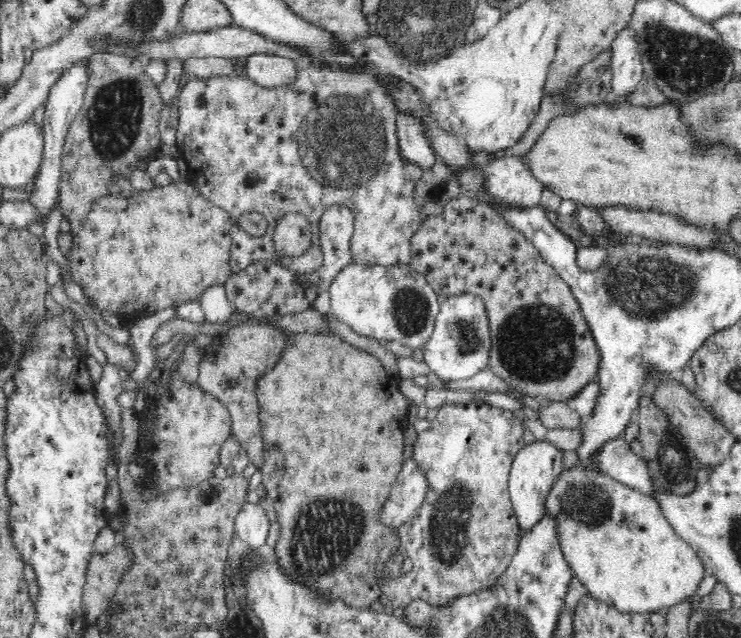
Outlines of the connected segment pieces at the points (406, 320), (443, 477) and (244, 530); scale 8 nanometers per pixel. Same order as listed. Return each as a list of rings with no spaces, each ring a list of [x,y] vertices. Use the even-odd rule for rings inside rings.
[[[353,261],[334,276],[329,293],[330,315],[361,335],[370,336],[375,344],[379,340],[390,340],[412,350],[420,349],[431,335],[439,314],[437,293],[412,263],[372,265]]]
[[[472,401],[466,405],[460,404],[444,404],[442,408],[438,410],[435,419],[429,424],[429,427],[422,432],[418,432],[417,439],[413,444],[414,454],[413,457],[417,458],[420,467],[426,471],[426,477],[430,481],[430,490],[424,498],[424,502],[420,505],[416,514],[410,517],[404,524],[398,527],[398,547],[410,557],[412,562],[412,570],[402,573],[402,576],[396,578],[381,578],[381,568],[379,569],[378,578],[380,579],[380,588],[382,592],[386,594],[389,600],[389,604],[393,607],[404,607],[414,600],[422,600],[431,604],[432,606],[447,605],[451,601],[460,596],[466,596],[483,591],[493,587],[496,584],[497,578],[506,570],[506,567],[510,564],[513,554],[516,552],[518,546],[518,536],[515,536],[519,529],[518,521],[516,520],[516,513],[514,513],[514,505],[512,505],[512,499],[510,498],[509,491],[509,470],[518,452],[519,448],[527,441],[528,433],[526,429],[519,424],[519,421],[512,415],[512,412],[496,408],[488,405],[483,401]]]
[[[245,502],[235,516],[235,533],[250,549],[260,548],[266,543],[270,522],[264,509],[257,504]]]

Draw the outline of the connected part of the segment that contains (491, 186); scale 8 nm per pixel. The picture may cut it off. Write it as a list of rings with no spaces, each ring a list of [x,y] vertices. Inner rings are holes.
[[[506,155],[505,157],[496,158],[481,170],[482,177],[480,177],[480,181],[482,181],[482,184],[476,192],[476,197],[484,205],[504,211],[539,207],[544,186],[530,175],[523,158],[520,156]]]

